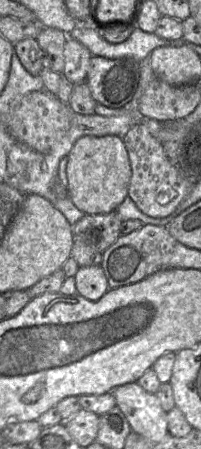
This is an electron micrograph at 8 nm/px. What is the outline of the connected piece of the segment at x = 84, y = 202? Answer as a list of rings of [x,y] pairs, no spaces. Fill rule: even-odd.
[[[116,135],[79,138],[68,154],[66,173],[68,197],[85,215],[108,214],[116,211],[128,195],[132,175],[122,138]]]

